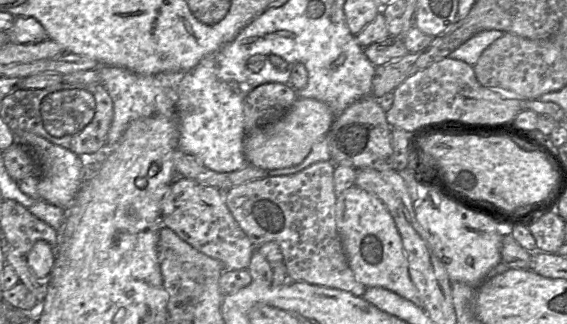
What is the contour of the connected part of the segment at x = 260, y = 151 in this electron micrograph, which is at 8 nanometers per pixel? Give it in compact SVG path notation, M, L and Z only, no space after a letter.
M298 98L280 118L246 135L244 154L247 163L266 171L301 163L317 139L328 133L334 119L334 113L326 103L312 98Z

